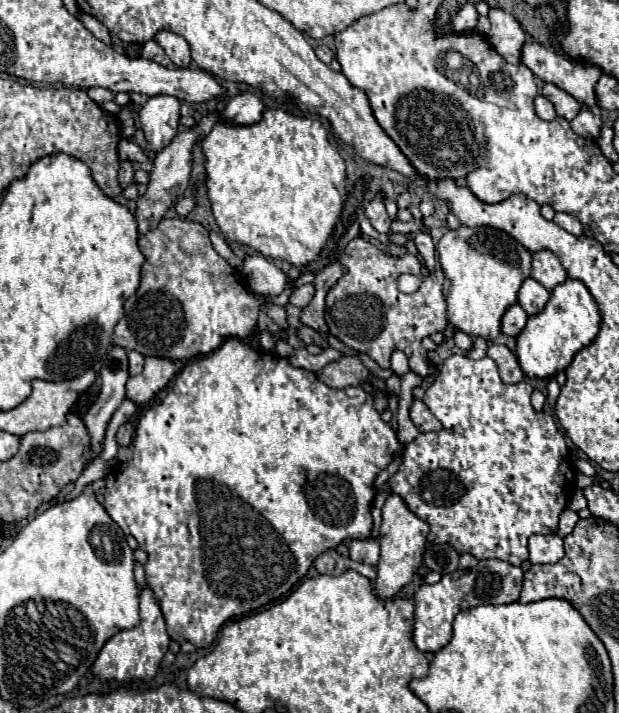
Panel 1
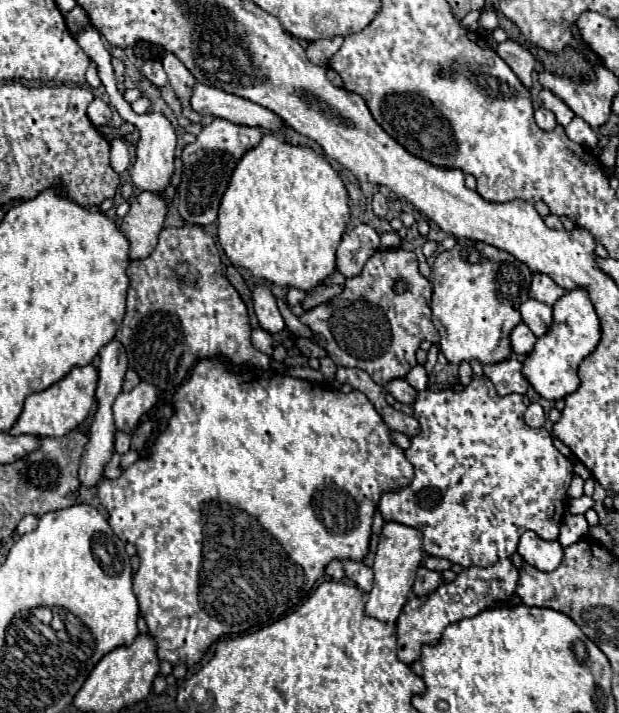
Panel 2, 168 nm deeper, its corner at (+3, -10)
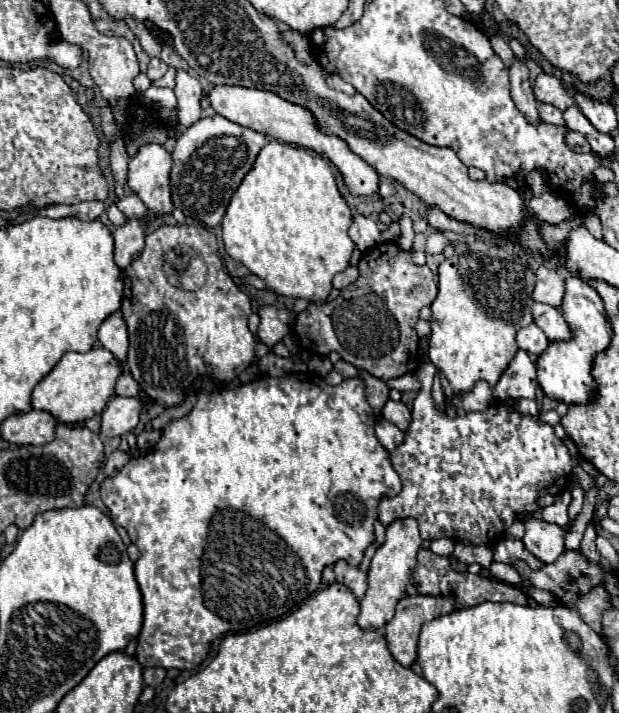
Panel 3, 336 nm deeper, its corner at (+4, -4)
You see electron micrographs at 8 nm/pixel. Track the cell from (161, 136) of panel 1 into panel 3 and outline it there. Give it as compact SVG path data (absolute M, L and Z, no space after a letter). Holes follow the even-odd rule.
M152 142L140 146L138 154L128 164L128 186L140 196L150 210L150 216L172 212L170 198L170 152Z

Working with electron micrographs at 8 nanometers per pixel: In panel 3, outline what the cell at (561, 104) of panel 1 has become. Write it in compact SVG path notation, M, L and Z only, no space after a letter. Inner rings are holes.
M540 74L536 78L534 96L536 96L536 100L548 102L548 104L556 106L562 112L574 104L572 96L568 96L568 92L564 90L562 82L556 76L550 76L550 74Z

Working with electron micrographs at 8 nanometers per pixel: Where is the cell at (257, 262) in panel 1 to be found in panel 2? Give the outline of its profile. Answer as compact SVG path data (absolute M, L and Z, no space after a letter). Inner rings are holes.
M257 286L253 290L253 304L255 304L255 314L259 320L259 326L265 332L277 334L277 332L285 330L285 320L277 308L275 296L271 294L271 290L267 286Z

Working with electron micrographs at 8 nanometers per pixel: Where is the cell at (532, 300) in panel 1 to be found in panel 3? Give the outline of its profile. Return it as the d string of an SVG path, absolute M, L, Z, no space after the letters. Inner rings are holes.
M534 302L532 316L534 316L534 324L538 328L542 328L542 332L548 336L548 340L568 340L572 336L570 328L564 322L558 308L542 304L542 302Z

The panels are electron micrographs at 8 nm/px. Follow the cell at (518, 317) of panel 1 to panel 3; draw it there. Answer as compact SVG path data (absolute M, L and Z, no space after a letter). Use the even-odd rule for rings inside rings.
M536 324L520 328L520 332L516 334L516 342L518 342L518 348L522 348L530 354L536 354L536 356L540 356L548 346L546 334Z

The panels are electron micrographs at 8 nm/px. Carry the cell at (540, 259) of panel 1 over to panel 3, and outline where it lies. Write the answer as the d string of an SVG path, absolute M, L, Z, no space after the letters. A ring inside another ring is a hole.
M542 264L536 270L536 286L532 298L536 302L544 302L558 308L562 304L562 296L564 296L564 276L556 268Z

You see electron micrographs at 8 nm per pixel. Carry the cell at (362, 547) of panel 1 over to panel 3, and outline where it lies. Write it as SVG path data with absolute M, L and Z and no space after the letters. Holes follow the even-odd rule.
M338 560L334 564L334 572L336 572L336 580L342 582L342 584L346 584L354 592L354 596L358 600L362 600L362 596L368 590L368 574L362 572L358 566L350 566L344 560Z

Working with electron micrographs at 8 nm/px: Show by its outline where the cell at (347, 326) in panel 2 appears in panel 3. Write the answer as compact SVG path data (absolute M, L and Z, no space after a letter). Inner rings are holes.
M392 242L380 244L372 248L370 252L366 252L362 260L358 262L358 270L360 270L360 278L354 284L350 284L346 290L342 290L336 300L322 302L322 304L310 302L308 308L298 314L296 324L294 324L294 332L298 340L302 342L302 346L322 356L334 350L340 354L344 362L350 362L356 368L362 368L380 380L398 378L416 370L418 368L418 358L416 358L418 334L414 326L418 322L418 312L424 306L430 306L438 294L434 274L430 272L428 266L414 264L410 250L402 250L400 246Z

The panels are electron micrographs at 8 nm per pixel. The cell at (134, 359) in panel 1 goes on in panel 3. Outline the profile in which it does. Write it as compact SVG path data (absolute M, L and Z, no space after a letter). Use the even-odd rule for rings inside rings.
M124 368L124 372L116 380L116 394L118 396L136 396L140 392L138 382L132 378L132 374Z

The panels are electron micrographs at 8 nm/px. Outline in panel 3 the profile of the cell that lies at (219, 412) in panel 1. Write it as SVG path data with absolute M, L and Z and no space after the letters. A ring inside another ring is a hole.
M300 374L284 378L258 378L224 392L198 392L198 402L192 412L166 424L162 438L152 448L152 452L148 452L144 458L132 458L114 478L106 478L100 484L100 496L110 510L112 522L126 528L132 544L136 544L140 550L140 558L134 564L134 574L144 598L144 626L140 630L136 658L144 668L162 666L166 670L194 670L202 664L210 644L218 636L226 632L250 632L296 610L308 596L318 590L324 566L334 564L336 560L346 560L352 566L362 562L364 550L374 542L372 524L378 518L378 514L374 514L374 506L378 508L384 496L396 496L402 488L402 480L392 468L388 450L374 434L374 424L376 418L366 400L364 382L360 378L346 378L338 386L330 386L316 378L302 378Z

